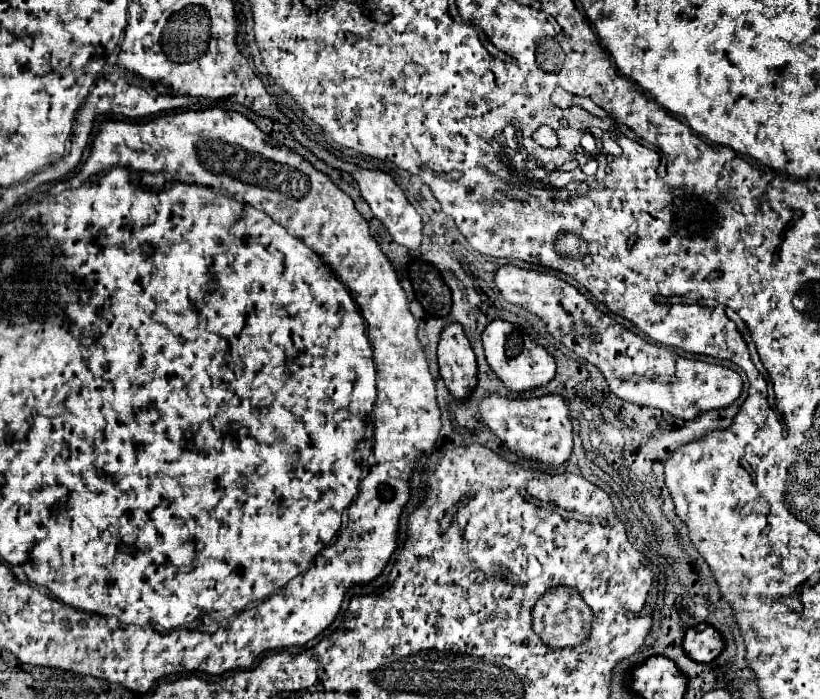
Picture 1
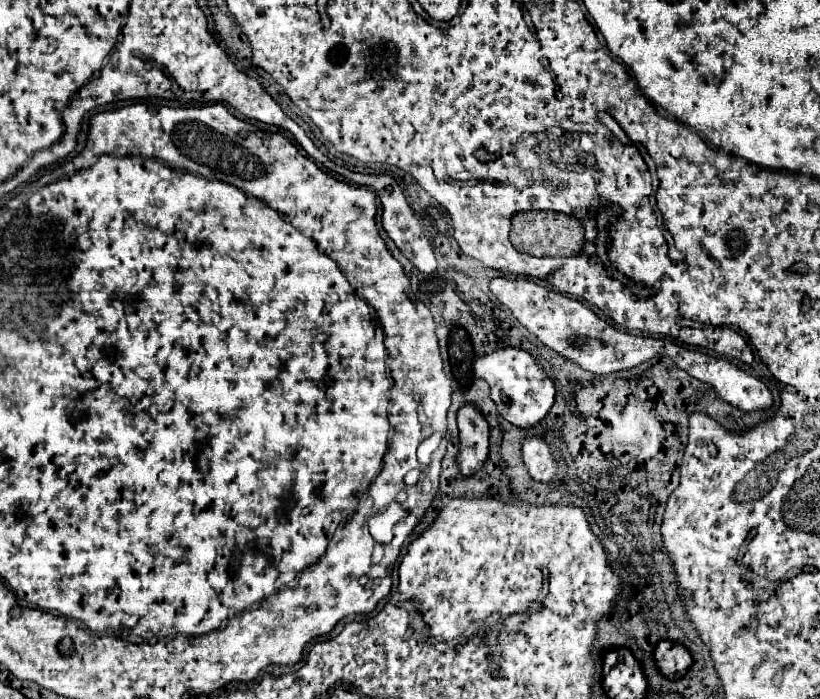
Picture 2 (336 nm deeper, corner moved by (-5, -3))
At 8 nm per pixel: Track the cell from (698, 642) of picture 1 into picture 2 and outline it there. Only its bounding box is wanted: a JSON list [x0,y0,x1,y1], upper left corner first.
[655,640,693,678]

